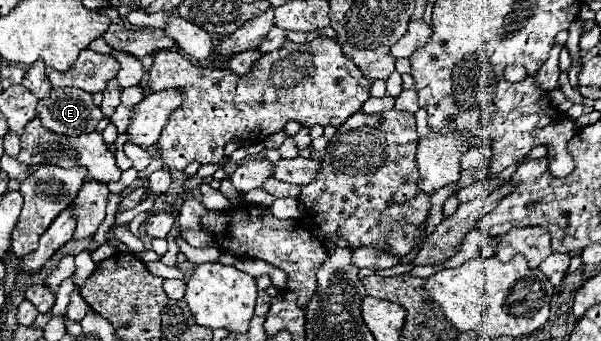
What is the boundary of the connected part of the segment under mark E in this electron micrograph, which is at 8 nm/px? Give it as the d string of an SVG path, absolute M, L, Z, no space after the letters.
M52 89L48 99L42 99L36 107L42 125L58 135L82 135L92 133L102 119L102 111L92 103L92 95L76 89Z

